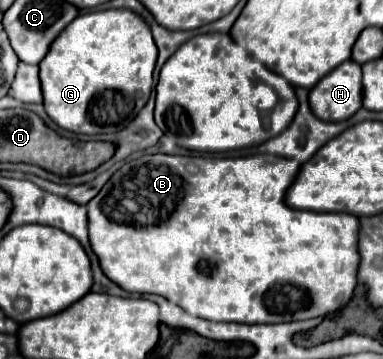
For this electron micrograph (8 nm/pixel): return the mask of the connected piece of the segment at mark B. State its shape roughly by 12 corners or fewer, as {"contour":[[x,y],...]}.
{"contour":[[143,155],[89,201],[107,279],[209,321],[335,313],[359,219],[297,161]]}

